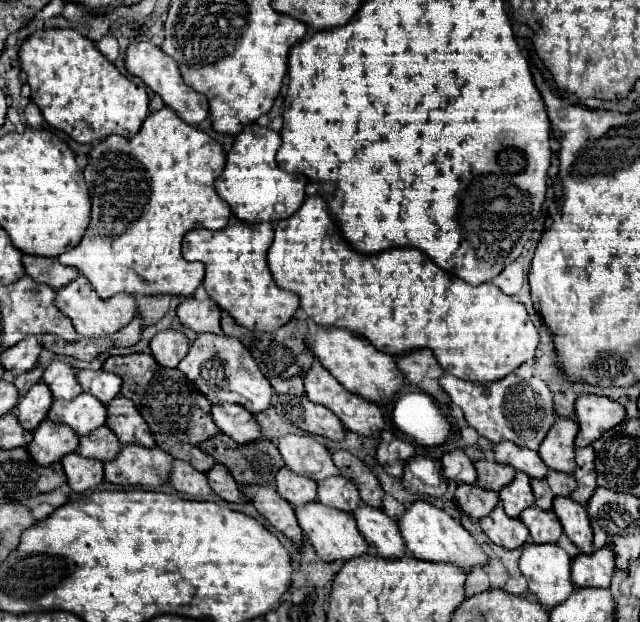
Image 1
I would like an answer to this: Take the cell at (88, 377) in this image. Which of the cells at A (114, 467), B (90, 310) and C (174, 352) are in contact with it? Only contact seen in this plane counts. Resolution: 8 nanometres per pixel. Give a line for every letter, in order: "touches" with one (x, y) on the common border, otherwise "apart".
A: apart
B: apart
C: apart

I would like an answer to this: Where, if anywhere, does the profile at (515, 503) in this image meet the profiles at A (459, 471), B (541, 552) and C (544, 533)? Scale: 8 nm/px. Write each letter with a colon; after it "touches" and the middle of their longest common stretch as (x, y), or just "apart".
A: apart
B: apart
C: touches (525, 508)

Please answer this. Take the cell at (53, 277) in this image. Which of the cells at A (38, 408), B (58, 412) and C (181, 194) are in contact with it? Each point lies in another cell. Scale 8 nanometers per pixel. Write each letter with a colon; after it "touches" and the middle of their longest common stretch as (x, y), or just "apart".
A: apart
B: apart
C: touches (68, 265)

